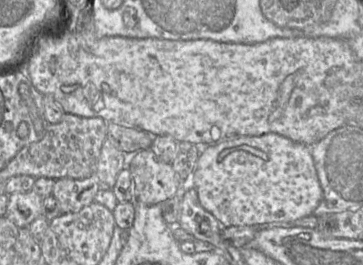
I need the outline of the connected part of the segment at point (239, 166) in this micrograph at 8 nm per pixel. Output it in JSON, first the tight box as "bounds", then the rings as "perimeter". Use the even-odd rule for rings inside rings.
{"bounds":[190,133,323,227],"perimeter":[[[268,133],[260,136],[246,136],[227,140],[216,145],[204,146],[195,170],[190,177],[194,189],[197,191],[198,199],[202,207],[213,214],[223,227],[230,226],[264,226],[274,222],[292,222],[297,219],[310,216],[314,213],[322,200],[323,191],[317,176],[311,147],[295,142],[285,136]]]}

